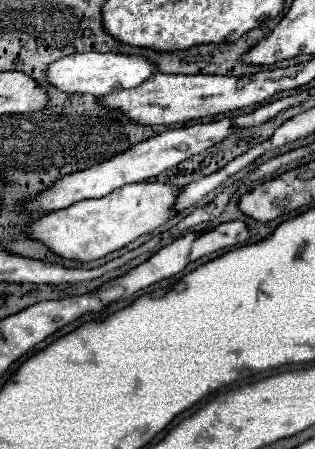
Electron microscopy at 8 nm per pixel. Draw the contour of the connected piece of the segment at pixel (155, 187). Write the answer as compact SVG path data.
M163 182L127 184L99 200L81 200L77 204L71 204L69 208L43 214L37 222L31 224L29 234L47 244L63 258L91 262L127 246L139 236L151 234L153 230L175 218L175 200L179 194L181 188L173 188L173 184Z

